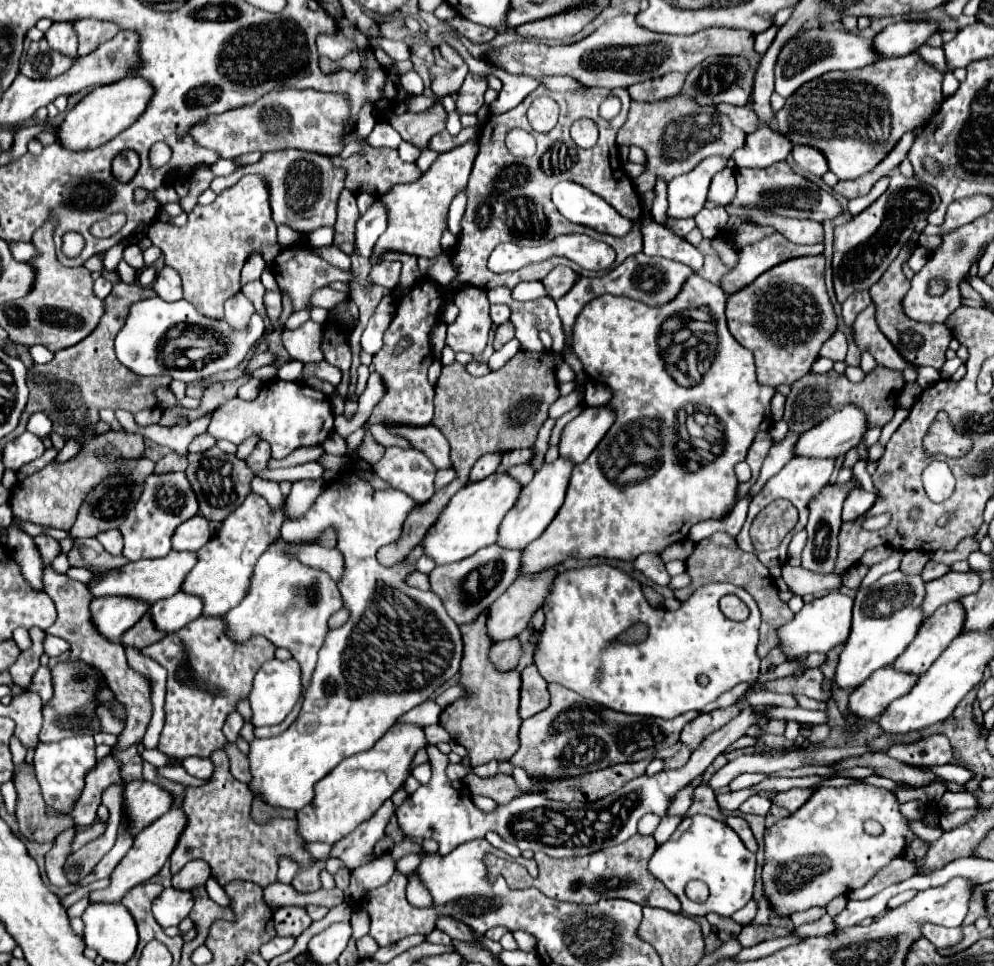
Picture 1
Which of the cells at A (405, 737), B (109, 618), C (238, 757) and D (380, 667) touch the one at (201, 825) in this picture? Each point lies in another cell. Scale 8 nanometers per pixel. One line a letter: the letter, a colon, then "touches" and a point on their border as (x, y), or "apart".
A: touches (299, 831)
B: apart
C: touches (230, 770)
D: touches (250, 789)

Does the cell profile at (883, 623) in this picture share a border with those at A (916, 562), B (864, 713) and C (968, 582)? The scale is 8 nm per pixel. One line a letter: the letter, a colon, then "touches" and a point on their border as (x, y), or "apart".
A: touches (907, 573)
B: touches (871, 674)
C: touches (924, 601)

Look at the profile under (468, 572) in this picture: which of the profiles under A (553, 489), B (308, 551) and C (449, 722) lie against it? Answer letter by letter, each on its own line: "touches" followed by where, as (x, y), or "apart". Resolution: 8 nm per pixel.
A: touches (509, 548)
B: apart
C: touches (474, 618)

